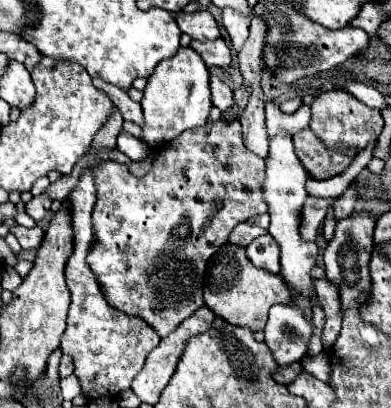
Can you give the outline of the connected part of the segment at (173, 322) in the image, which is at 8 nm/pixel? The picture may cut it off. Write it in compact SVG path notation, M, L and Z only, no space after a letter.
M219 118L215 124L207 124L203 128L193 128L193 130L185 130L183 134L179 134L175 140L167 142L161 150L157 150L155 160L151 170L137 178L131 174L131 170L125 164L119 162L101 162L99 170L95 170L95 186L97 186L97 204L93 208L93 232L95 232L95 242L89 250L87 262L101 286L101 292L105 294L107 302L119 310L123 310L125 314L131 316L139 316L143 318L147 324L151 324L159 336L167 336L169 332L173 332L187 316L191 316L195 310L199 310L201 306L205 306L203 300L203 276L205 276L205 268L207 268L207 260L211 258L213 250L219 250L229 234L233 232L233 228L239 222L245 222L247 218L259 216L263 212L267 212L267 204L263 202L261 196L261 184L263 184L263 170L265 170L265 160L251 154L251 150L245 148L243 138L241 138L241 122L233 120L233 122L225 122L223 118Z

